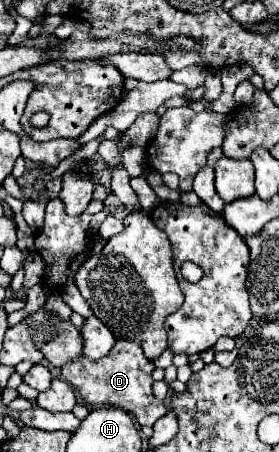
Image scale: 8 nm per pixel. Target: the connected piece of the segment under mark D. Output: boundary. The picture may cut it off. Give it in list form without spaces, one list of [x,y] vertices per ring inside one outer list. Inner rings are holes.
[[[117,340],[111,352],[101,360],[89,360],[85,356],[75,358],[75,362],[67,362],[67,366],[61,368],[63,378],[75,386],[79,396],[89,406],[115,406],[127,410],[141,426],[153,426],[159,416],[165,416],[165,404],[163,400],[157,400],[151,392],[151,372],[153,362],[145,358],[139,344],[129,340]]]

